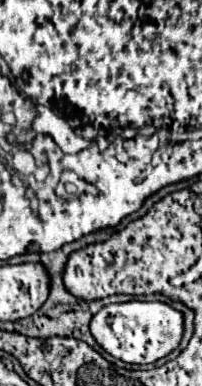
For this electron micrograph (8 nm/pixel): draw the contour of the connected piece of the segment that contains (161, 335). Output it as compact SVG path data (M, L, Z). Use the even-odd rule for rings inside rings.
M127 301L105 305L99 313L93 315L89 323L91 335L95 341L115 359L125 363L155 363L157 359L169 355L181 341L183 335L183 315L169 307L167 303L145 303L145 301Z

